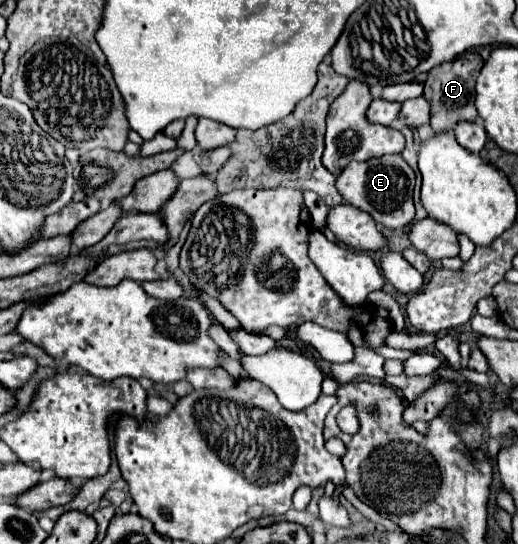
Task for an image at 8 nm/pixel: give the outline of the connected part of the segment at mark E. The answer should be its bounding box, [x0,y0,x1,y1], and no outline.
[336,155,414,229]

